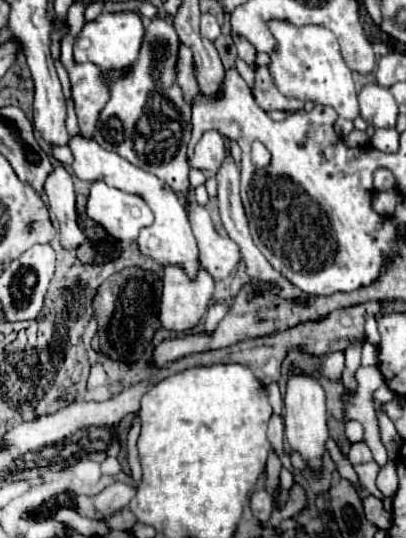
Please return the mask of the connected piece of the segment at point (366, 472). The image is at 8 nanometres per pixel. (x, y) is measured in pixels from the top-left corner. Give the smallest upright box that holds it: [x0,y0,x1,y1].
[355,462,383,498]

